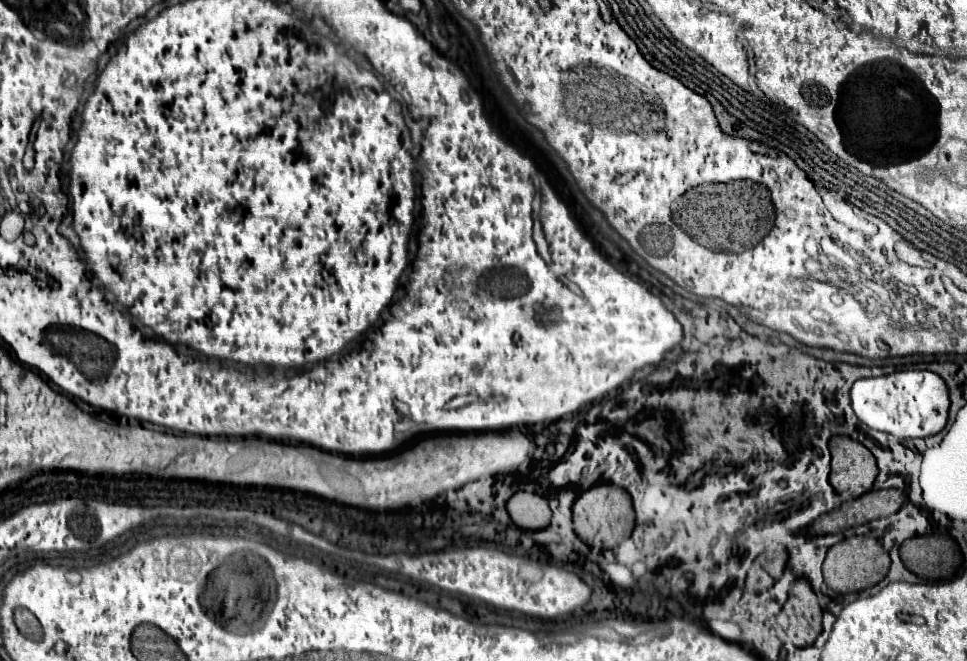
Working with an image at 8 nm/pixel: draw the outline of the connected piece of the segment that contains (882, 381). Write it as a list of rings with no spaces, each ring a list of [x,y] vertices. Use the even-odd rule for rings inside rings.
[[[898,371],[884,377],[860,379],[850,389],[852,409],[870,429],[884,431],[902,439],[930,437],[948,423],[948,387],[932,371]]]

